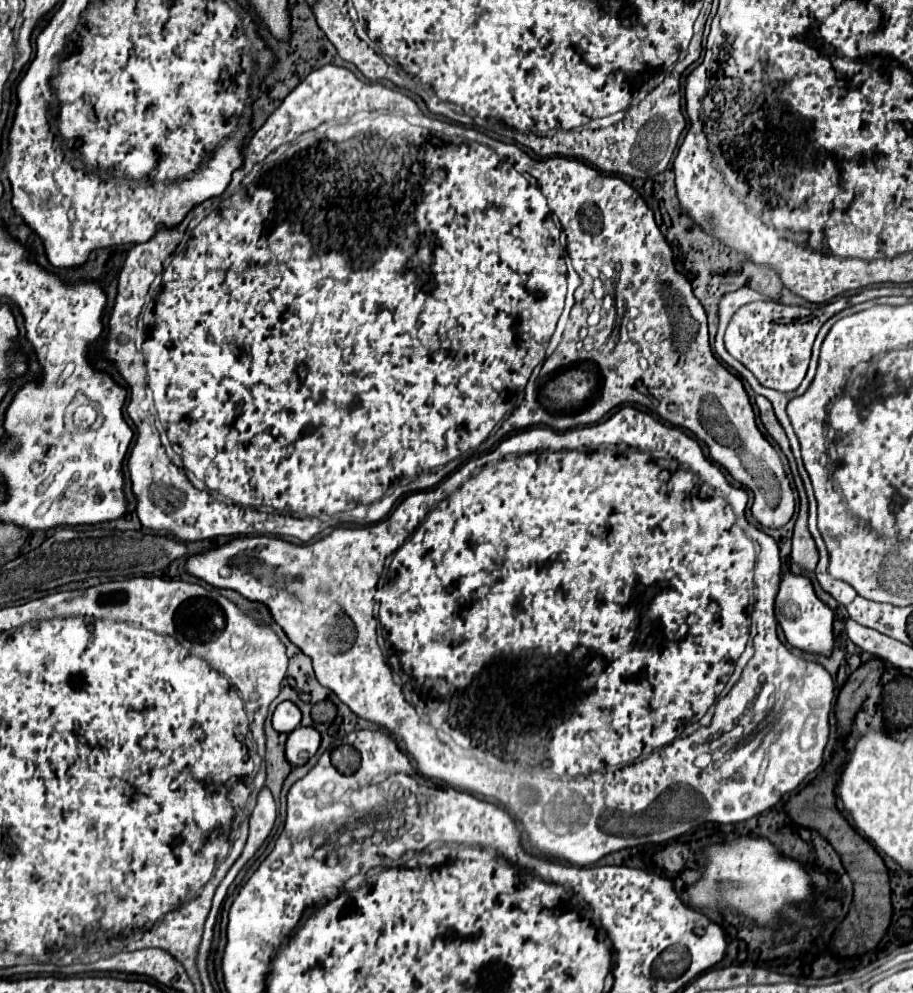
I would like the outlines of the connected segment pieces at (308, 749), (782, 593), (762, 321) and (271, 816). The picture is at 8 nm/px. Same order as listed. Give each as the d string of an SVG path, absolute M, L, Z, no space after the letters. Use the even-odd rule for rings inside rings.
M296 728L288 734L284 756L290 766L302 766L310 756L316 754L320 746L320 734L314 728Z
M782 572L780 576L780 586L776 594L776 604L774 604L776 618L788 638L788 642L804 652L816 652L828 656L834 648L834 636L832 636L832 620L834 614L832 610L816 596L812 582L808 576L792 574L792 572Z
M866 290L858 296L852 298L840 298L832 304L822 306L822 310L810 310L804 306L784 306L778 302L760 302L760 304L746 304L744 308L740 308L740 312L736 312L736 316L732 316L728 328L726 328L726 350L740 360L754 376L756 380L772 390L778 392L792 392L800 386L800 382L806 376L808 370L808 362L810 362L810 352L812 352L812 344L814 338L818 334L818 330L822 328L822 324L832 318L834 314L838 314L840 310L844 310L848 304L860 304L866 302L870 298L880 296L880 290ZM798 358L798 364L792 364L792 360Z
M264 788L264 790L258 794L256 808L254 808L254 812L252 812L252 816L250 816L250 834L248 834L244 852L240 854L240 858L238 858L238 860L234 862L234 866L232 866L234 872L238 872L238 870L254 856L254 852L264 844L264 840L266 840L268 834L272 832L274 820L276 820L276 804L274 804L274 798L272 798L272 794L268 792L268 788Z

